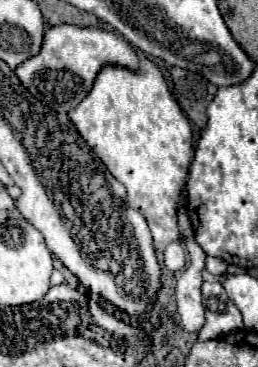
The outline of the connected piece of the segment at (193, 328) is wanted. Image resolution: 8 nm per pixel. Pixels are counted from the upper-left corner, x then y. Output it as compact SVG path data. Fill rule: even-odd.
M194 235L184 239L186 249L190 256L190 265L182 273L182 277L176 283L176 317L182 331L188 333L200 333L204 327L204 311L200 303L200 285L202 285L202 269L204 269L204 257L206 253L196 243Z

